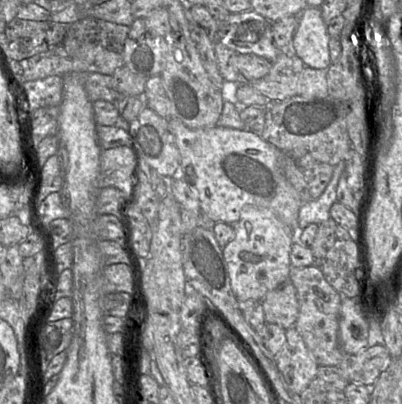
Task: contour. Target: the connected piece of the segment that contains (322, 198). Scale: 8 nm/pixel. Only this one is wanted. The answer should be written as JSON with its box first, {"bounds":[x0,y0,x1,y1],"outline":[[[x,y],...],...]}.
{"bounds":[298,161,345,227],"outline":[[[341,161],[334,168],[331,181],[324,192],[317,198],[303,203],[298,214],[298,227],[308,224],[320,224],[330,219],[330,208],[337,202],[337,186],[345,168],[345,161]]]}

